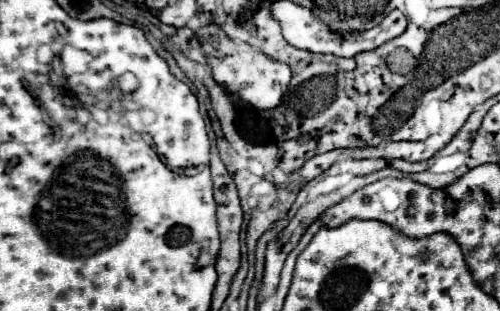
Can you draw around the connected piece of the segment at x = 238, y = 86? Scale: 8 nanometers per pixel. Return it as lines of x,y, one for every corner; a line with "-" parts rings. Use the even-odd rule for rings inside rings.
213,23
203,25
197,31
197,39
211,63
215,81
219,81
229,93
239,95
245,103
251,103
255,109
273,109
279,105
293,75
285,63
265,57
265,53
261,53
251,45
245,45
243,41
229,39
225,31

